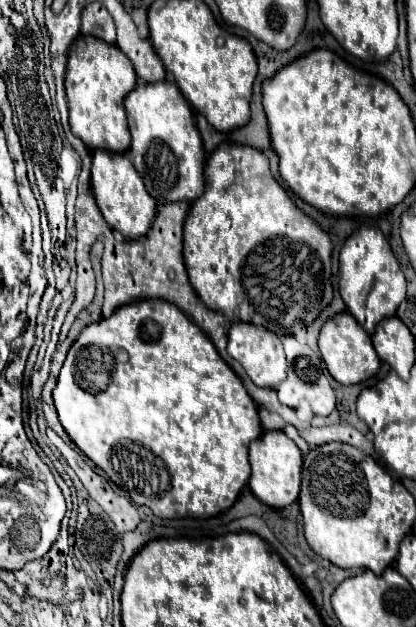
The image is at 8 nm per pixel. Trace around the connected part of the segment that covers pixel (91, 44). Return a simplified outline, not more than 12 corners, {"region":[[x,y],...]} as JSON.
{"region":[[95,36],[67,58],[71,132],[127,152],[129,58]]}

